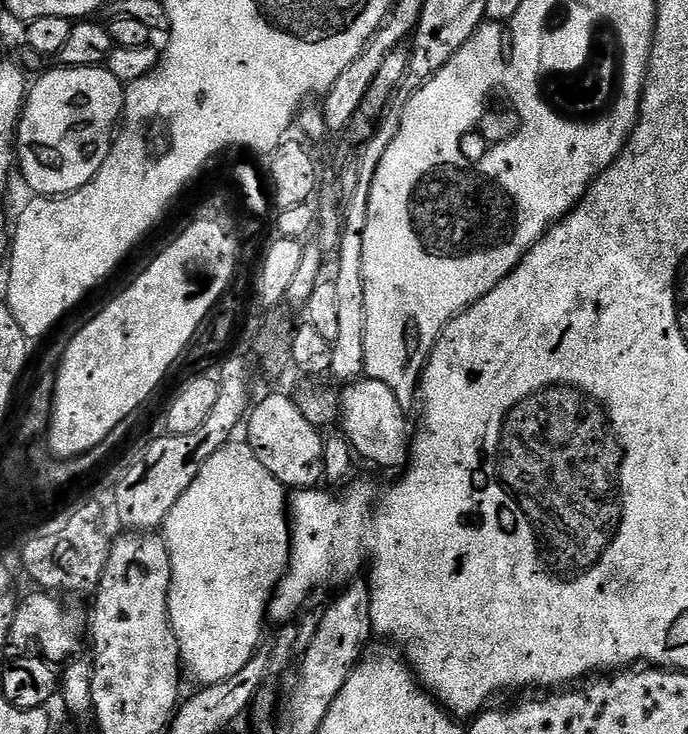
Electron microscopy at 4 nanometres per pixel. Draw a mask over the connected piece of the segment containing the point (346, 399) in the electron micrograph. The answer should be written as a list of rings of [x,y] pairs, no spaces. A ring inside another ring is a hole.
[[[362,378],[341,389],[339,402],[328,392],[306,392],[298,398],[303,414],[316,427],[325,427],[339,412],[342,422],[341,433],[353,448],[355,455],[384,468],[401,469],[410,455],[410,431],[406,422],[406,410],[394,396],[394,392],[382,382]]]

